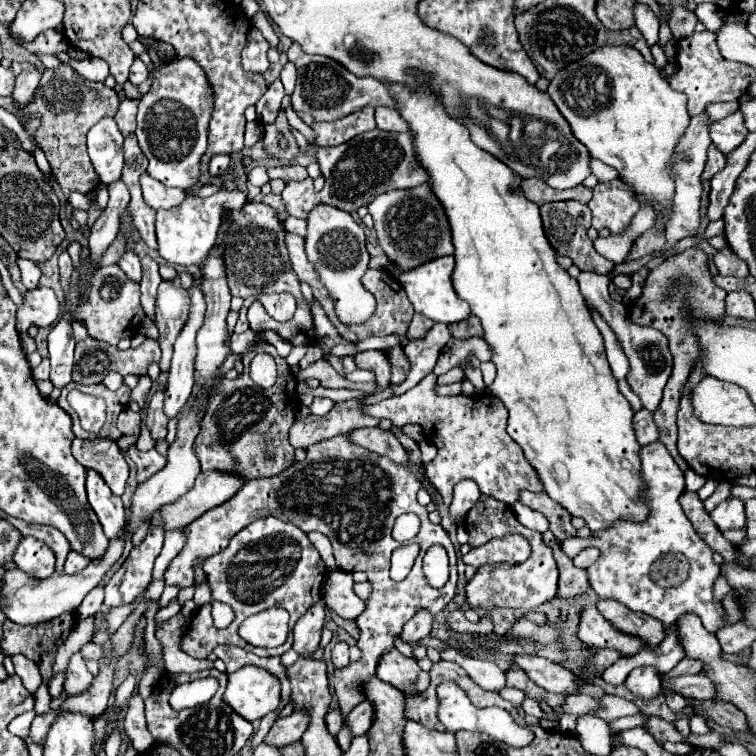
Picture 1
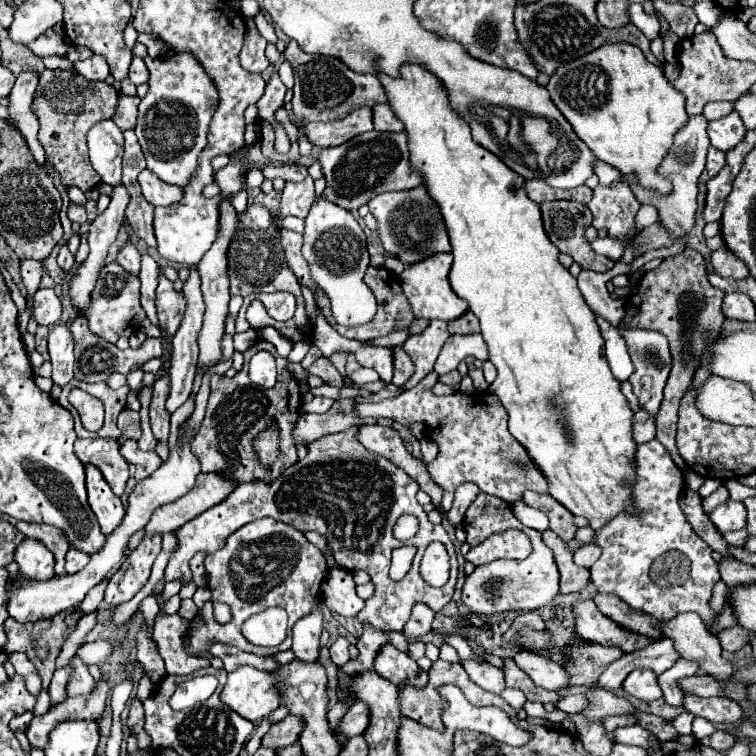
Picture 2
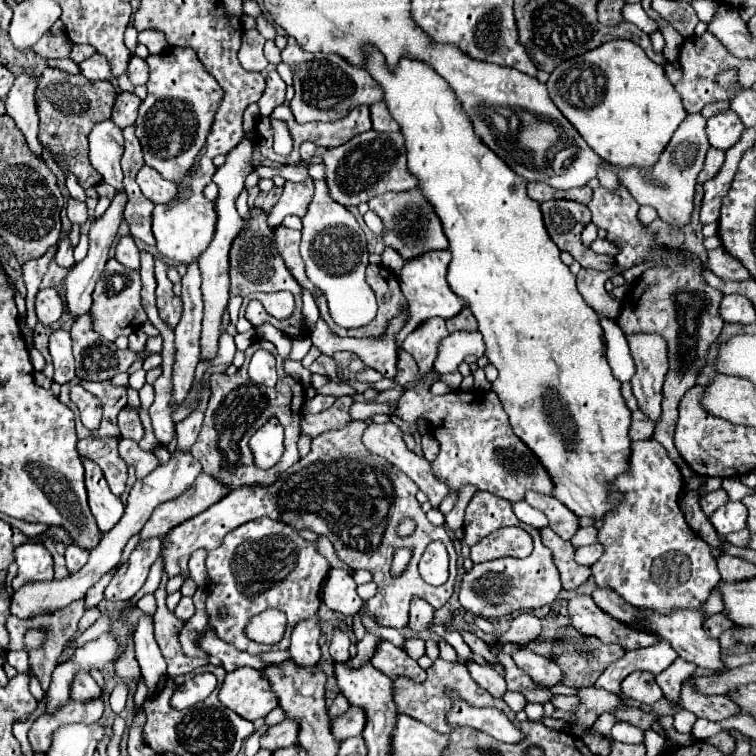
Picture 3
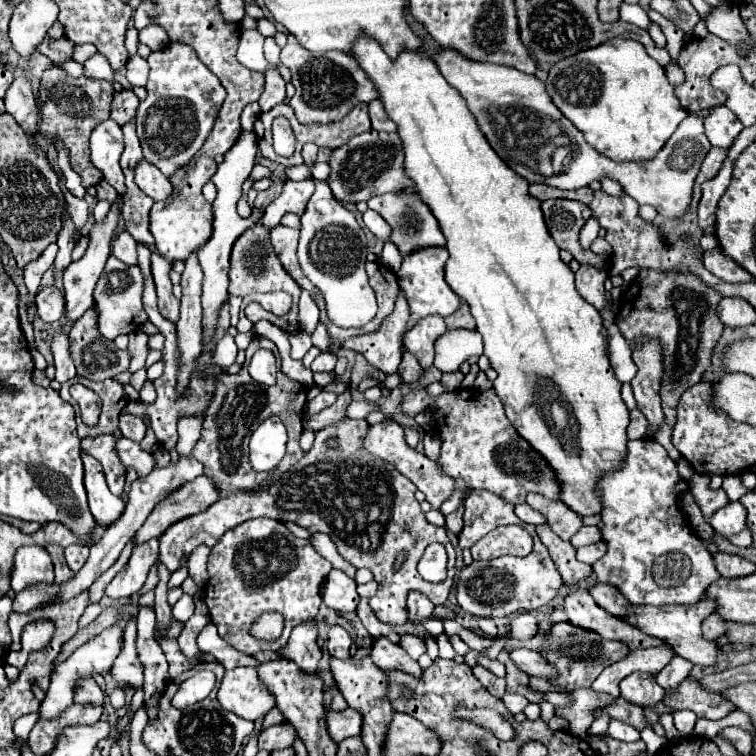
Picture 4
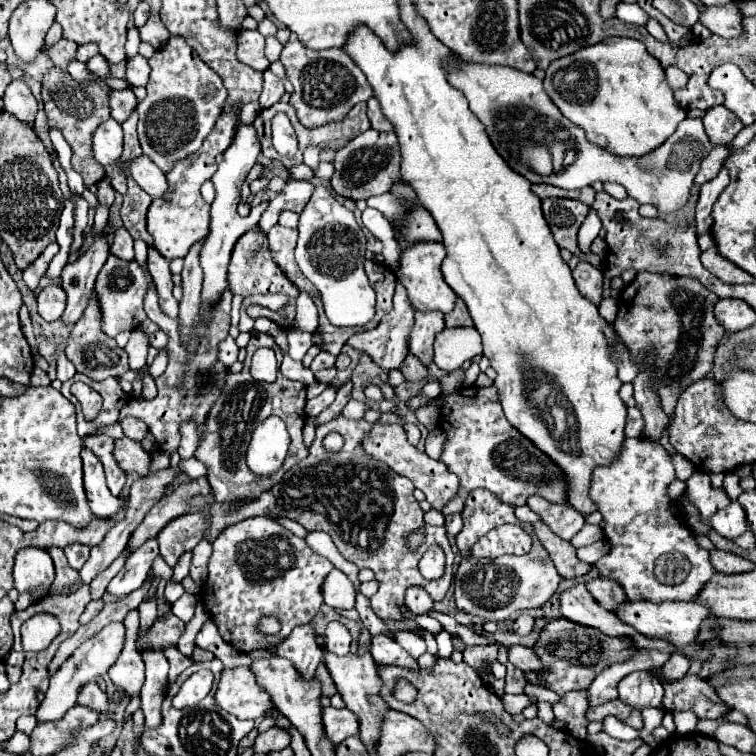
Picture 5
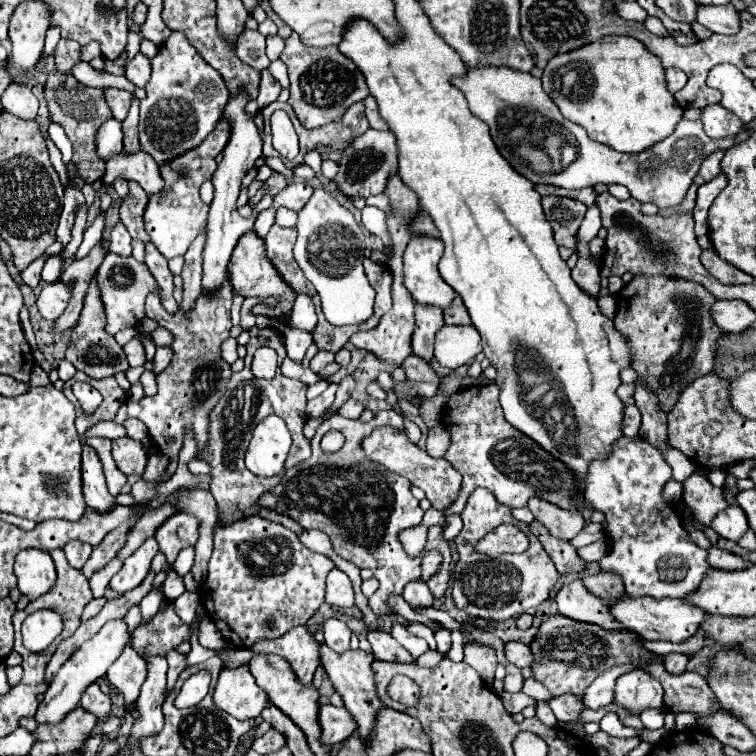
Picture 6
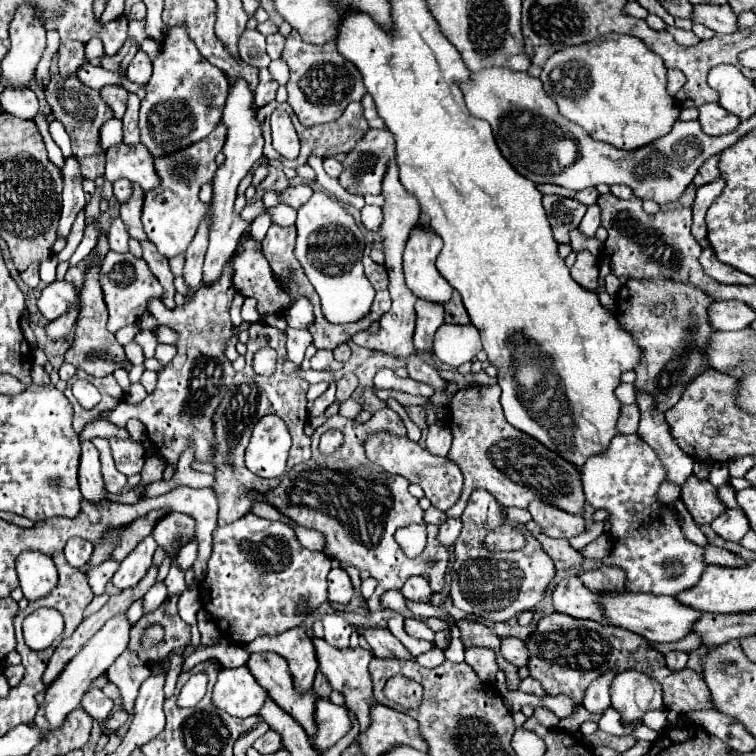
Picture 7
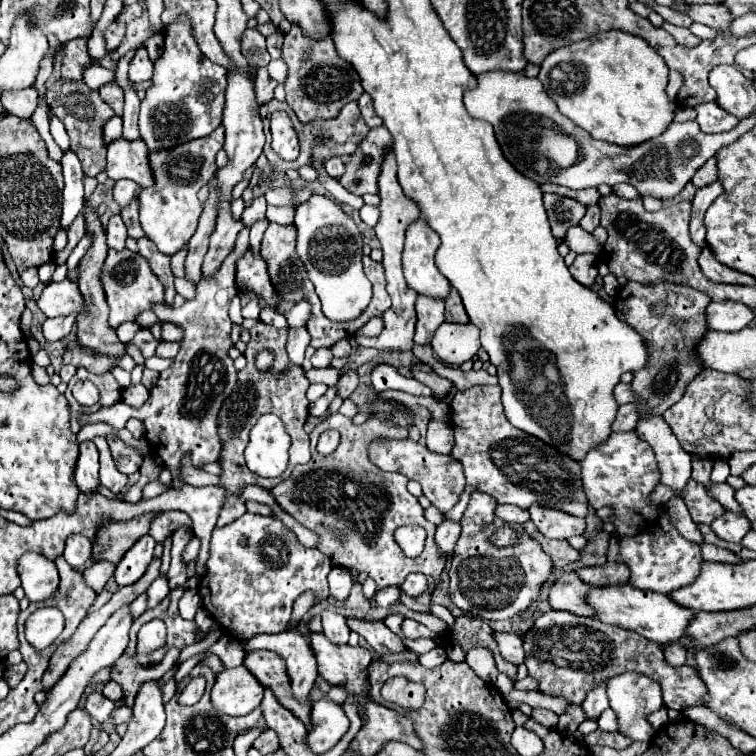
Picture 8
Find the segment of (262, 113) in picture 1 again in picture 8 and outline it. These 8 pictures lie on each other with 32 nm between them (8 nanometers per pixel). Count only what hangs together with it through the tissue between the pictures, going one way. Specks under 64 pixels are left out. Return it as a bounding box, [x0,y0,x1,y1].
[256,68,278,106]

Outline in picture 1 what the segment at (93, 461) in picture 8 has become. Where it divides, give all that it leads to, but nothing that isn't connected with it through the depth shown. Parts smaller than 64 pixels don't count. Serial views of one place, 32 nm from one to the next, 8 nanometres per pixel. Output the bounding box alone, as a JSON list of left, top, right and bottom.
[86,470,126,540]

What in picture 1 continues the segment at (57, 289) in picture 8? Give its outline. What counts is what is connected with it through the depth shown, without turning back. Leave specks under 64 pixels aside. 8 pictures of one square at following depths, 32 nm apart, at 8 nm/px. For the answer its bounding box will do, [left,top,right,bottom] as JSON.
[16,286,60,332]

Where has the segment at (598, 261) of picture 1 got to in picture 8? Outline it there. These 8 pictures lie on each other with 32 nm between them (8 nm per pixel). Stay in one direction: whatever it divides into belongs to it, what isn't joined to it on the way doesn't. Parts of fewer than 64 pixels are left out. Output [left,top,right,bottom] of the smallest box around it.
[544,194,586,240]

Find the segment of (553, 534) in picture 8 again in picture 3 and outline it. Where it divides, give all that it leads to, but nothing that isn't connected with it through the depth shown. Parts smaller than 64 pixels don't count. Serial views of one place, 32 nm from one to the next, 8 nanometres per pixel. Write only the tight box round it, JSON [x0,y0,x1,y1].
[524,492,578,540]

